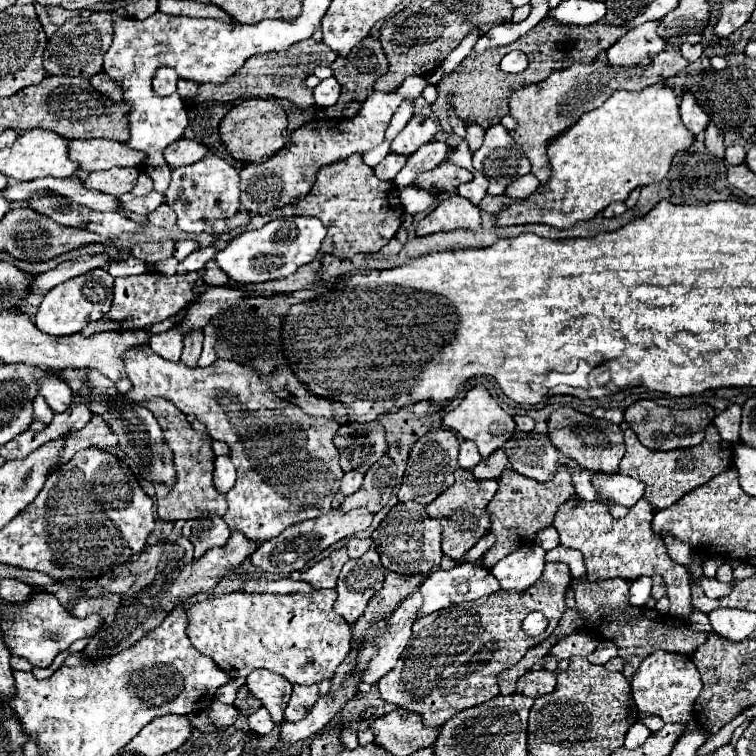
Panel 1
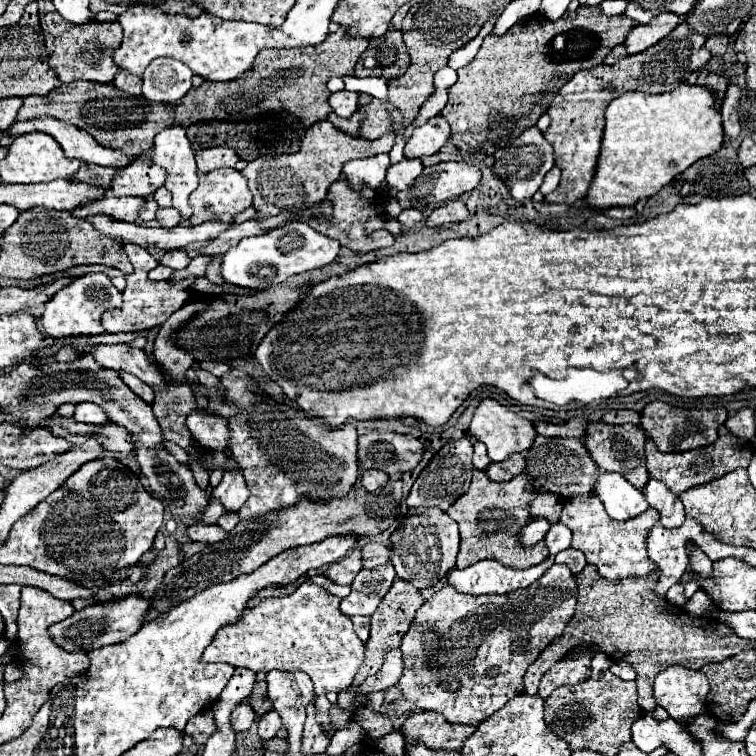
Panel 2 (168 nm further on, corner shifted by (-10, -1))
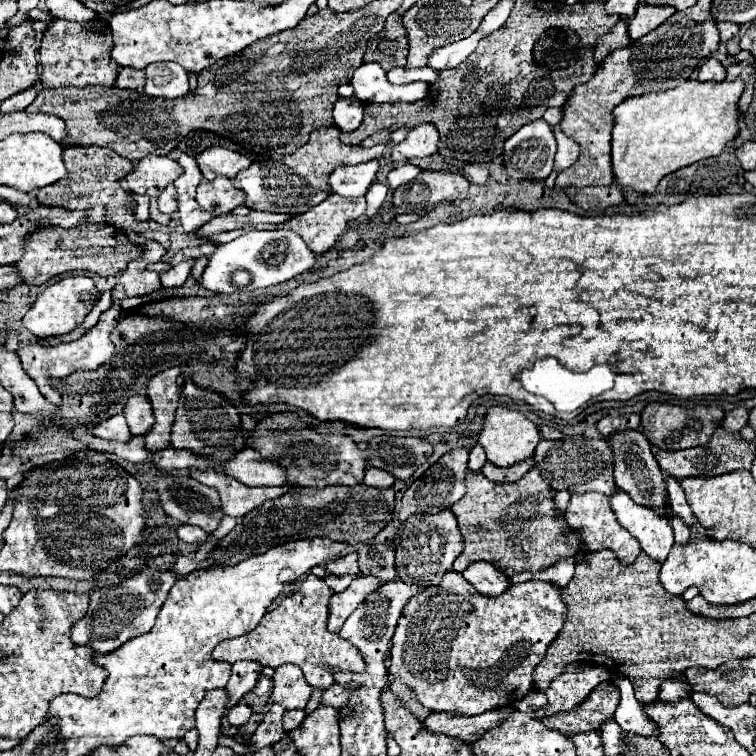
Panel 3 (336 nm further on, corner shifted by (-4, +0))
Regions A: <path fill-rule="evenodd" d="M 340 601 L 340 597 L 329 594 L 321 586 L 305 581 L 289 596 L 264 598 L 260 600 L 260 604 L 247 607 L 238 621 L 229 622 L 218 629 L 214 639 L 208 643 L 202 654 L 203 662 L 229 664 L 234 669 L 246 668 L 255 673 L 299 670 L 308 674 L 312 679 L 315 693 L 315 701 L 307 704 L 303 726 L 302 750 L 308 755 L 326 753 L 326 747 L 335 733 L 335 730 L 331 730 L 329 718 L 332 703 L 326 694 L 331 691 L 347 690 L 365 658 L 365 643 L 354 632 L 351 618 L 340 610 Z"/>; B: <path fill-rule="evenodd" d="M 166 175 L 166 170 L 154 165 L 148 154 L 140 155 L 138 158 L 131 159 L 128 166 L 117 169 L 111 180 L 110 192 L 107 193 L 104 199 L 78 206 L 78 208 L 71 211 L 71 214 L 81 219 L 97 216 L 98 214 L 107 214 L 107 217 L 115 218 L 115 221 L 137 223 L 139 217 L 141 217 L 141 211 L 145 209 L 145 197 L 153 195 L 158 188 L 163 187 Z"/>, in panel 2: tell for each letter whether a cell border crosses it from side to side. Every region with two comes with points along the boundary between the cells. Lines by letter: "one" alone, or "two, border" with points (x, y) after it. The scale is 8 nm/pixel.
A: two, border (314, 702), (316, 720), (330, 737)
B: two, border (109, 192), (117, 196), (131, 195), (144, 197)

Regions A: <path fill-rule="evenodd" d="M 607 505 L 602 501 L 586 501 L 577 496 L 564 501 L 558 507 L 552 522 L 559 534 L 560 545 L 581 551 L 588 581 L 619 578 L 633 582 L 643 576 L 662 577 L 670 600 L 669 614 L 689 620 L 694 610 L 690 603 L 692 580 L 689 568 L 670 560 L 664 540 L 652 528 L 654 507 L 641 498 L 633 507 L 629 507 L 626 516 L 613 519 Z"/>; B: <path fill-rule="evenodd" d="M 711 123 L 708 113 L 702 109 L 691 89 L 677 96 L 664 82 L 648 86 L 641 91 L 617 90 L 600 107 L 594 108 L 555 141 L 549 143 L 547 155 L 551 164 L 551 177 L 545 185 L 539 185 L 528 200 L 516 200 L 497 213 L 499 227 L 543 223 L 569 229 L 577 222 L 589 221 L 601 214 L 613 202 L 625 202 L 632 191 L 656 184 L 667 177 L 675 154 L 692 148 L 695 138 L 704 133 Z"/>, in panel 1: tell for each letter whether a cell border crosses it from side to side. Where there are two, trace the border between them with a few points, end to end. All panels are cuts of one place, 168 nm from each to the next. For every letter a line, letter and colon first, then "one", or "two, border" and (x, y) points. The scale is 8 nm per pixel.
A: one
B: two, border (680, 97), (680, 118), (683, 124), (696, 136)

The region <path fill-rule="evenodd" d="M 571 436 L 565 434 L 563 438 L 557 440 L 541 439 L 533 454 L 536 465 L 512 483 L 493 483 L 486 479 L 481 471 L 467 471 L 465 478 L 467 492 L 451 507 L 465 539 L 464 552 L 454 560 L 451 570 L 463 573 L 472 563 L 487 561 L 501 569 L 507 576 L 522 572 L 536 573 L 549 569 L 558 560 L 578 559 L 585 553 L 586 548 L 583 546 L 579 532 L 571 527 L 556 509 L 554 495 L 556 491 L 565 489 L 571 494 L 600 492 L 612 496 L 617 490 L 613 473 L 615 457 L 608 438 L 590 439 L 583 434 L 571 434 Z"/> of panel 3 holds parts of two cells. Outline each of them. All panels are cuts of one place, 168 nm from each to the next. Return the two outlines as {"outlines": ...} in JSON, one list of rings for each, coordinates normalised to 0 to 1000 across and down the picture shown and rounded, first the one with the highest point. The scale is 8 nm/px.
{"outlines":[[[[747,574],[737,582],[716,581],[705,601],[708,618],[714,620],[716,631],[726,636],[730,647],[735,649],[753,649],[755,653],[776,651],[794,651],[810,656],[816,642],[812,634],[812,611],[810,589],[804,579],[780,581],[771,574]]],[[[708,616],[677,639],[652,639],[643,634],[636,623],[619,622],[615,639],[616,653],[597,671],[615,713],[614,730],[601,741],[597,754],[612,758],[624,745],[644,742],[663,753],[671,762],[690,757],[709,758],[726,753],[738,741],[765,739],[774,731],[775,725],[771,722],[766,704],[747,689],[747,684],[741,681],[741,676],[733,668],[734,648],[721,631],[716,631],[714,620]]]]}

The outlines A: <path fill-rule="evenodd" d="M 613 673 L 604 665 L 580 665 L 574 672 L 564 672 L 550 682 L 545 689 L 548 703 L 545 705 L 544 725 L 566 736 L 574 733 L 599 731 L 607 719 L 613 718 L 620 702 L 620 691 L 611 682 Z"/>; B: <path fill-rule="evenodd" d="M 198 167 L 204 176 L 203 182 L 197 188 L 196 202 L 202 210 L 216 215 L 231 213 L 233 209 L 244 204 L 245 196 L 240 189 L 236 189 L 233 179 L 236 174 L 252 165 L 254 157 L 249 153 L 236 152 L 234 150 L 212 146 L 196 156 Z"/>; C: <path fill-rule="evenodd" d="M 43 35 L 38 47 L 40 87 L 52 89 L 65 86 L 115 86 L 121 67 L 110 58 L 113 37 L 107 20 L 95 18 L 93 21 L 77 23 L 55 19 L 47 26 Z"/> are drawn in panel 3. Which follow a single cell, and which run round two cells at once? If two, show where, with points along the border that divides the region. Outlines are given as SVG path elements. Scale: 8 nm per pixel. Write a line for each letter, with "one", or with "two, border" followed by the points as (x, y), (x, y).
A: two, border (610, 680), (600, 682), (574, 708), (544, 717)
B: two, border (204, 180), (213, 179), (219, 175), (227, 176), (232, 180)
C: one

